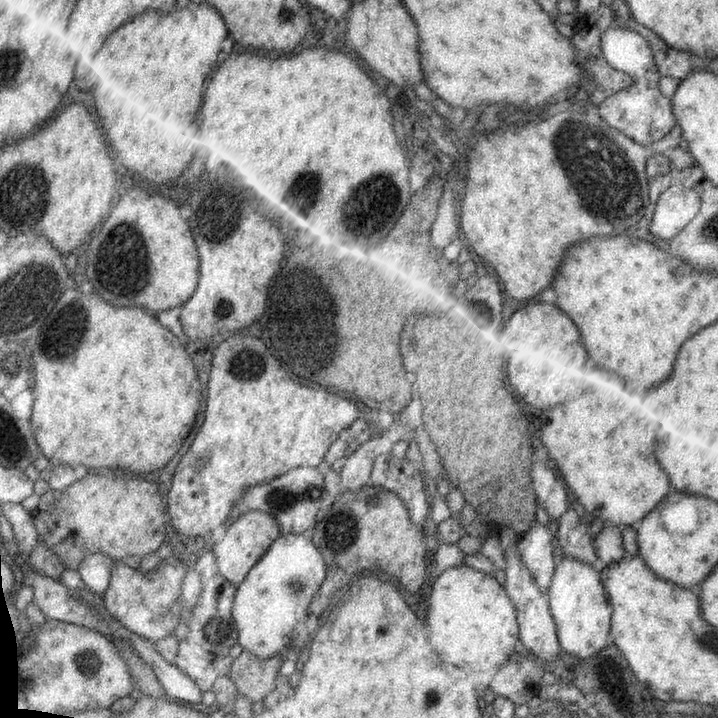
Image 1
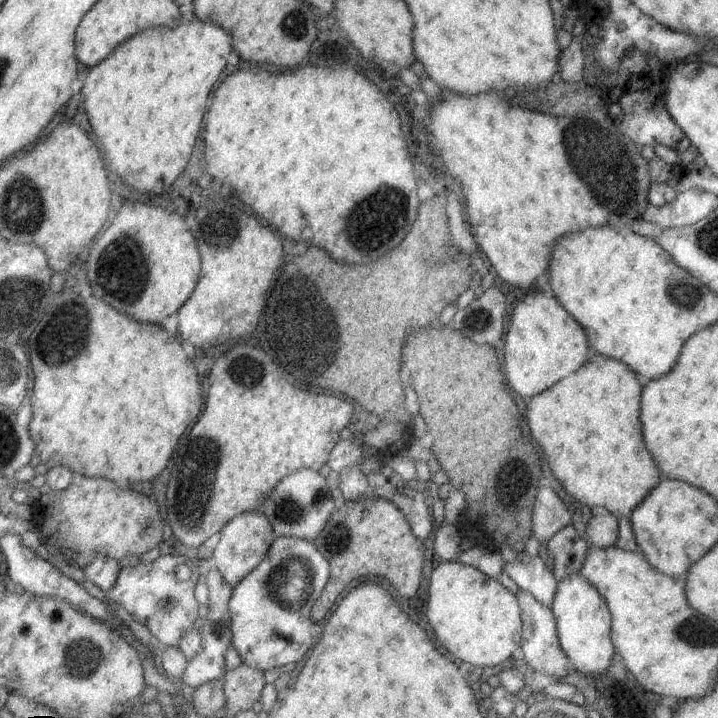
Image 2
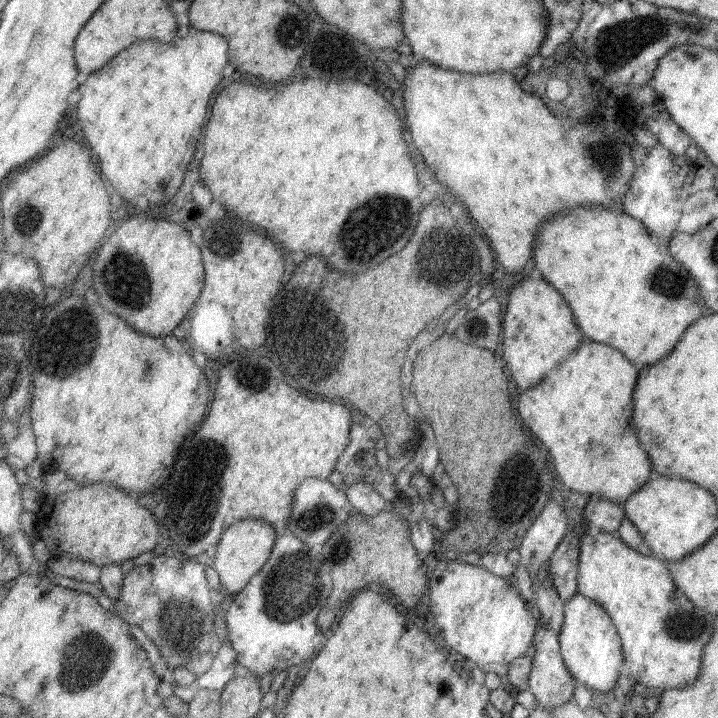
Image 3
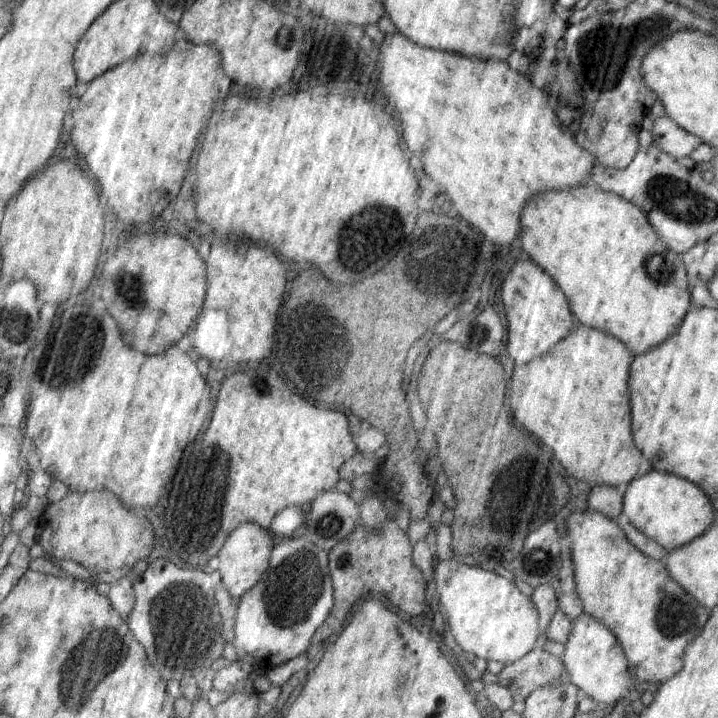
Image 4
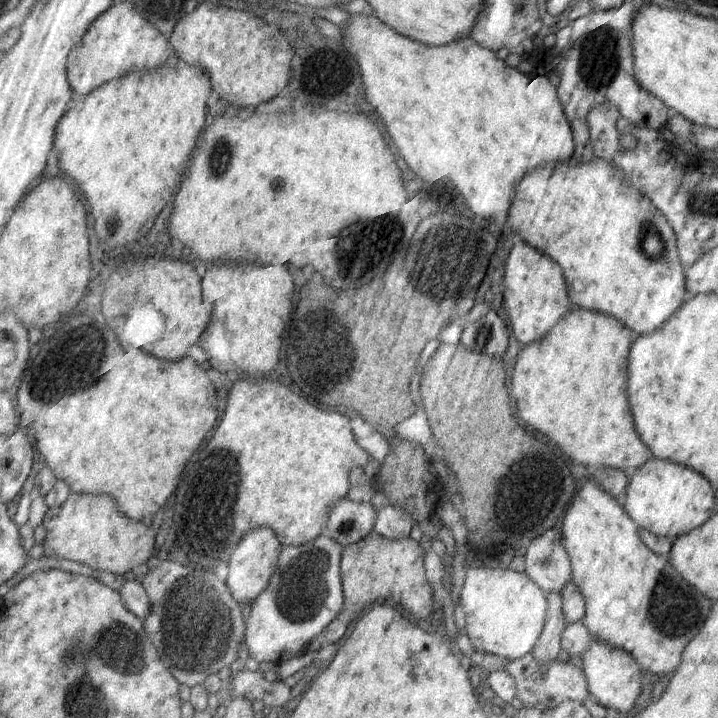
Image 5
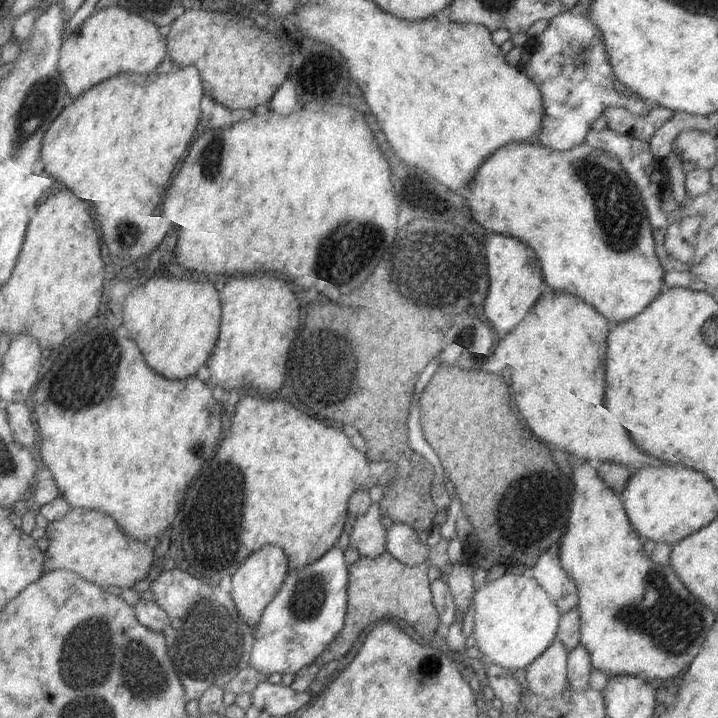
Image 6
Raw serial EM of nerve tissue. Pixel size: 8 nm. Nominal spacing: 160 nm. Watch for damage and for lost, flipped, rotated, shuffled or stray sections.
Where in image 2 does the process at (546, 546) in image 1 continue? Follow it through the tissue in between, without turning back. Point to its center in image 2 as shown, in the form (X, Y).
(531, 576)

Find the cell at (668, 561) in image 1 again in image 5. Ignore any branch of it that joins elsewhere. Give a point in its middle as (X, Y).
(662, 497)

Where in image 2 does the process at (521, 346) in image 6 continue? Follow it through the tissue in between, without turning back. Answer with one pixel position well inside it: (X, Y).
(589, 429)

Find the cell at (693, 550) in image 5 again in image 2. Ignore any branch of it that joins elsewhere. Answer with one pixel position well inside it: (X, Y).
(716, 586)

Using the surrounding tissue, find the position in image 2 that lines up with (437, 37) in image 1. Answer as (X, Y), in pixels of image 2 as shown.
(443, 40)

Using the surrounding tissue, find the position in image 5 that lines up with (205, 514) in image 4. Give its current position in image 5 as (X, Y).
(211, 510)

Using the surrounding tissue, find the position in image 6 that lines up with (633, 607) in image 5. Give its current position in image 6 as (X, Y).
(637, 615)

